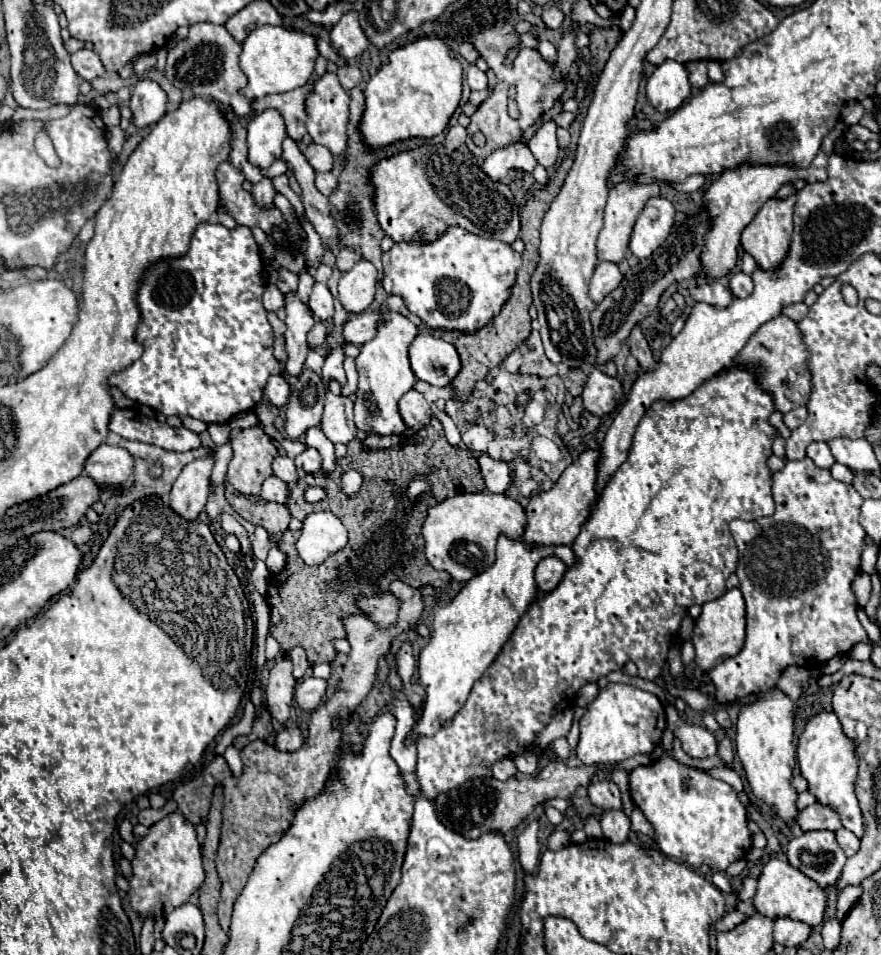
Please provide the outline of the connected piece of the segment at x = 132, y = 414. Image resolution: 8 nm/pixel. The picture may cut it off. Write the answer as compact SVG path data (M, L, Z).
M115 408L109 420L109 430L123 436L125 440L153 444L171 452L187 452L187 450L195 450L201 446L201 440L195 432L183 426L169 428L165 422L147 418L137 410Z

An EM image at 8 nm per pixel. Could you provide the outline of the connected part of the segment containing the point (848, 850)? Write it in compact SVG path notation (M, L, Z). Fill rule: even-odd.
M839 828L835 832L835 836L837 836L837 842L843 848L845 856L853 856L859 850L859 838L853 832L847 832L845 828Z

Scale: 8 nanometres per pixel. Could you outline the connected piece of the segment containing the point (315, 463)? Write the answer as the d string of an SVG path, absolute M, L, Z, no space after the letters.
M307 448L303 454L299 454L295 458L295 466L313 474L313 472L319 472L321 470L321 456L315 448Z

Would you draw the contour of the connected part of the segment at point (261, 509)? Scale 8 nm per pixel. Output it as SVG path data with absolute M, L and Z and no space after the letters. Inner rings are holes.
M225 484L225 496L239 516L257 526L261 524L263 528L267 528L273 544L281 542L283 532L287 530L287 524L291 520L291 514L285 504L271 504L261 500L259 496L243 496L235 492L231 484Z

